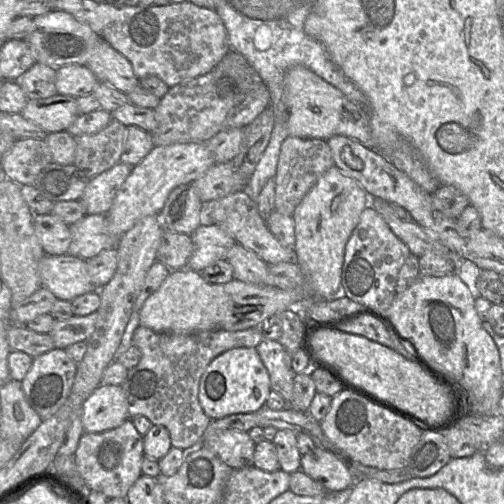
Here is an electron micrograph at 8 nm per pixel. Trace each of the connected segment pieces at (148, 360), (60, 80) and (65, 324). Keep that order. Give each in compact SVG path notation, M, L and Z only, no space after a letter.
M139 326L134 332L132 343L141 351L142 358L135 367L128 370L126 379L121 385L127 397L129 419L144 416L153 425L164 426L170 433L172 447L183 451L190 451L201 445L203 434L212 421L205 414L198 398L200 379L207 366L228 350L241 347L257 348L263 339L262 326L241 331L215 330L191 334L155 332Z
M69 64L56 71L57 94L74 98L93 93L99 80L86 65Z
M98 313L86 316L72 316L66 320L56 320L48 333L55 348L66 349L77 342L87 342L95 331Z

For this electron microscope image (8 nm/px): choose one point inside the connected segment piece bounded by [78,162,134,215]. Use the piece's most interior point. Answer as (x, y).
(99, 194)

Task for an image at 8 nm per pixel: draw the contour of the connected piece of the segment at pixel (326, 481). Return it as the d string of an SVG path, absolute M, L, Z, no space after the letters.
M317 446L310 453L302 455L301 471L328 491L341 491L355 483L354 476L339 455Z

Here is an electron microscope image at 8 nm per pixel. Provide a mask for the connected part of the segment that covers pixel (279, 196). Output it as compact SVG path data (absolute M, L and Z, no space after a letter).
M288 135L281 144L275 179L275 210L291 216L317 180L334 166L331 149L326 140Z

